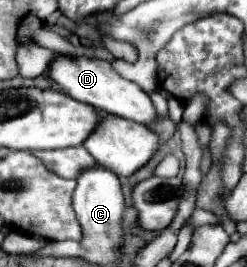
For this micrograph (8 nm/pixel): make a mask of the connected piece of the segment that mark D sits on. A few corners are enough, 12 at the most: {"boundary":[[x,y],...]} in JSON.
{"boundary":[[56,57],[66,95],[142,125],[158,121],[150,97],[108,61]]}

